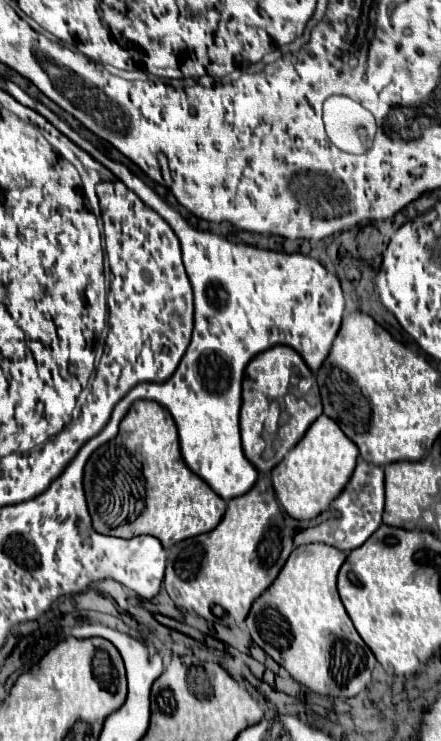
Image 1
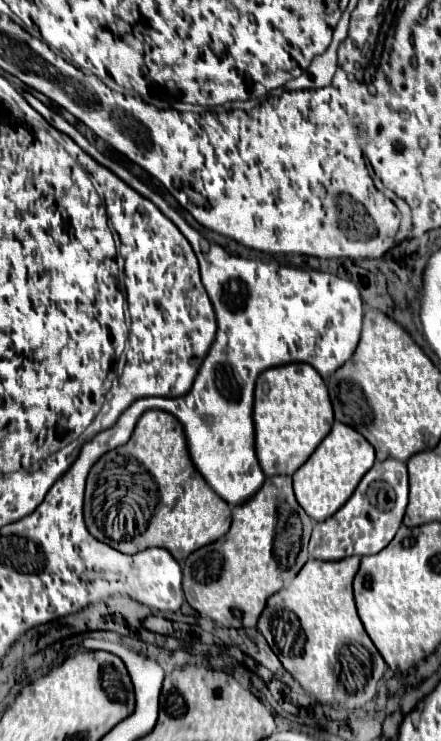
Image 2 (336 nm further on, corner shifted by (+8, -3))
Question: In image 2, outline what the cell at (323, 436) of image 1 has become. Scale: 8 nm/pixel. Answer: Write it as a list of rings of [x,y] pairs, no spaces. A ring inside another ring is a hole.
[[[336,421],[330,435],[318,445],[312,457],[294,473],[294,493],[302,509],[316,521],[332,517],[354,493],[360,479],[372,469],[374,447],[352,427]]]

